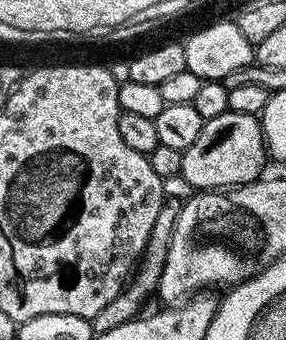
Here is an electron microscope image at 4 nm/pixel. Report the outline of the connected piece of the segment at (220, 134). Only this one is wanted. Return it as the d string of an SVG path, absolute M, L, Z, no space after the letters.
M228 110L221 117L204 122L197 141L183 152L181 174L192 189L230 189L255 182L264 174L263 162L268 159L262 122L256 116Z

